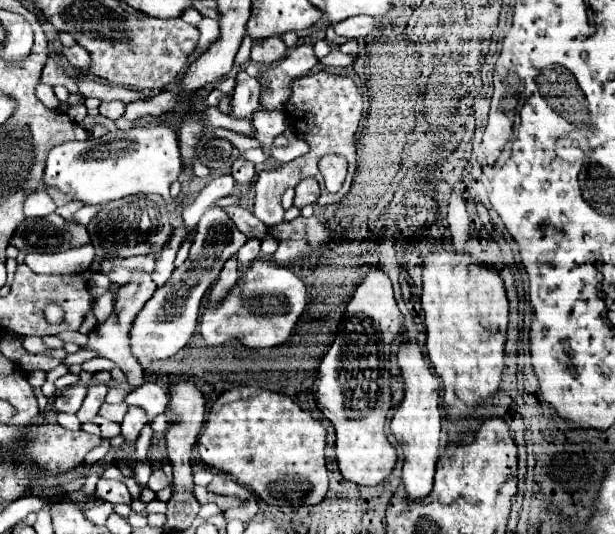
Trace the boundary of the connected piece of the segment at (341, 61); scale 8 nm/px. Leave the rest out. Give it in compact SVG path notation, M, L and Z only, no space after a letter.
M336 47L324 57L320 59L324 65L332 65L332 67L352 67L356 61L356 55L344 55L340 53Z

